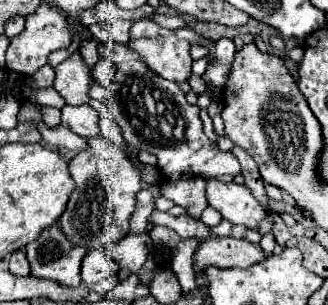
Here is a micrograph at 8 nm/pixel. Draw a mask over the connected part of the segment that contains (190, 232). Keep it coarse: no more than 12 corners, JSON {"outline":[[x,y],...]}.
{"outline":[[158,209],[152,213],[156,225],[174,229],[180,239],[206,241],[212,231],[190,215],[172,217]]}

